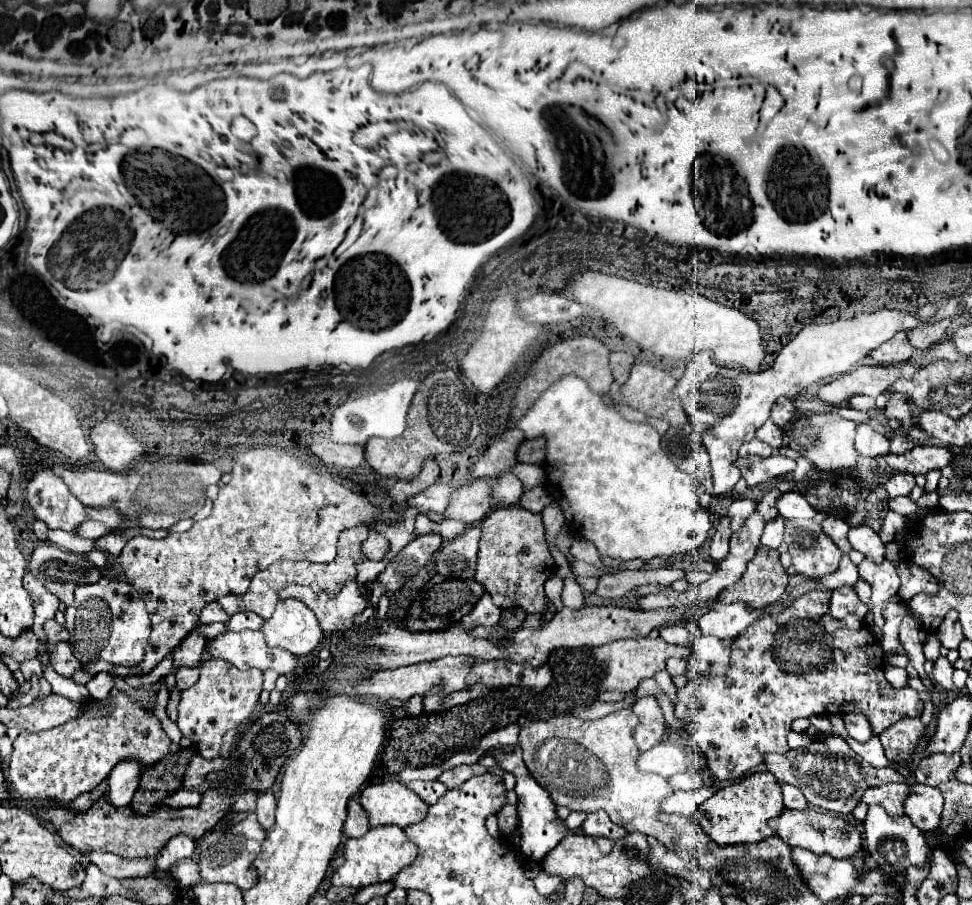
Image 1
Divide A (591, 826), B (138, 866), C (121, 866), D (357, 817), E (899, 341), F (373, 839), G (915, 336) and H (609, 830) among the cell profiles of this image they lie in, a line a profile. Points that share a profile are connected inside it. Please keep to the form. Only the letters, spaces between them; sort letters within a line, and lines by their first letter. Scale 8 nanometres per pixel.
A H
B C
D
E
F
G

